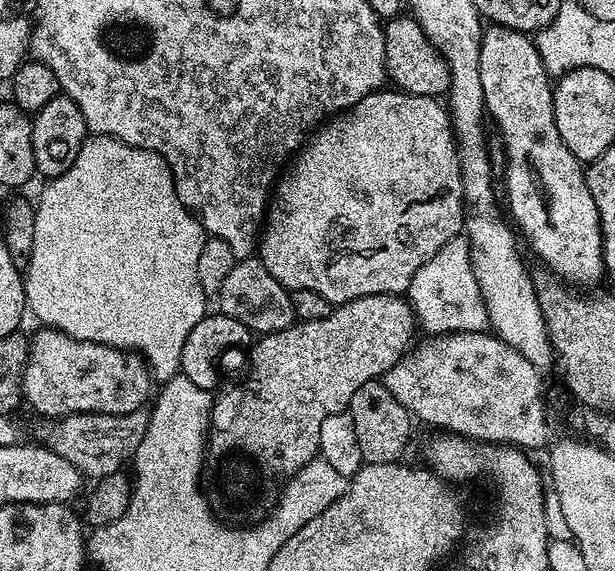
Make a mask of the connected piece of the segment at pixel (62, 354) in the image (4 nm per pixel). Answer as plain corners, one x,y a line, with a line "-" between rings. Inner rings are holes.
42,327
30,339
30,356
22,378
22,393
28,407
30,403
31,409
39,411
42,417
123,415
141,411
147,406
151,398
150,383
152,384
152,371
141,355
132,351
119,351
118,348
103,343
80,341
52,327

